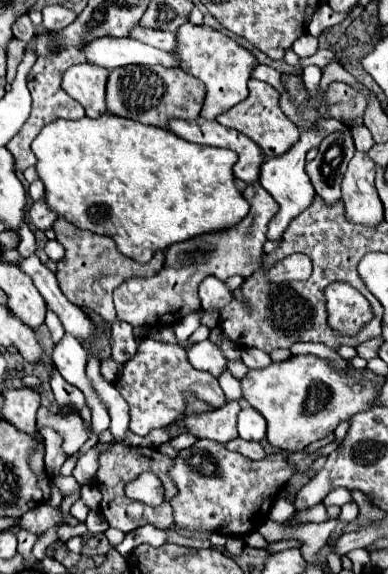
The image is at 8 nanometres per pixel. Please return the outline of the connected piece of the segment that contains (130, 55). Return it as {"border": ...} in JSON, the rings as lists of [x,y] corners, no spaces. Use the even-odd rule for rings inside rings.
{"border":[[[101,37],[93,43],[83,47],[85,57],[89,63],[105,67],[105,69],[117,69],[123,65],[163,65],[163,67],[179,67],[177,59],[167,53],[153,49],[151,45],[145,45],[137,39],[115,39],[115,37]]]}

